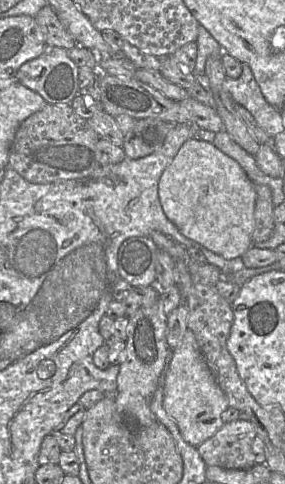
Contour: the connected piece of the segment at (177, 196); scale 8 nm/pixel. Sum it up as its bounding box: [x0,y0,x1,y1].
[158,140,255,260]

